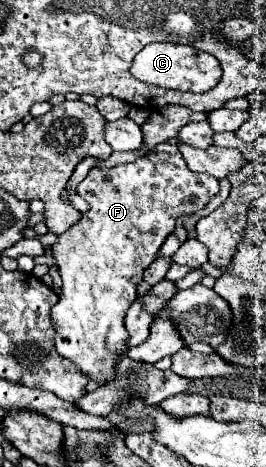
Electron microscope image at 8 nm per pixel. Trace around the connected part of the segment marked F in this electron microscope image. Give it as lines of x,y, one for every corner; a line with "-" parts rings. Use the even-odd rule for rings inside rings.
160,143
160,145
154,147
148,155
144,155
144,157
132,161
132,163
116,165
116,167
110,167
110,169
92,169
92,171
86,175
86,179
78,183
78,193
82,195
84,201
88,201
90,209
84,211
82,217
80,217
70,229
66,229
64,233
56,235
58,241
52,245
52,255
54,255
56,263
58,263
60,277
62,277
62,293
60,293
58,303
52,307
52,321
54,321
56,331
58,331
54,343
56,343
56,351
58,351
60,355
72,359
74,365
76,365
80,371
88,373
88,377
94,379
94,381
106,383
106,381
114,375
114,363
116,363
116,357
114,357
114,355
116,355
116,351
126,351
126,349
124,349
124,339
128,339
128,337
126,337
126,327
124,327
124,315
126,315
128,307
132,305
132,301
136,301
136,297
138,297
136,285
142,281
142,271
158,257
158,251
160,251
164,239
174,231
174,225
176,225
178,217
184,215
184,213
202,211
202,209
208,205
210,197
214,197
218,191
220,191
218,179
188,171
188,169
186,169
186,163
184,163
184,159
182,159
182,155
180,155
180,151
178,151
178,147
176,147
176,145
170,145
170,143

